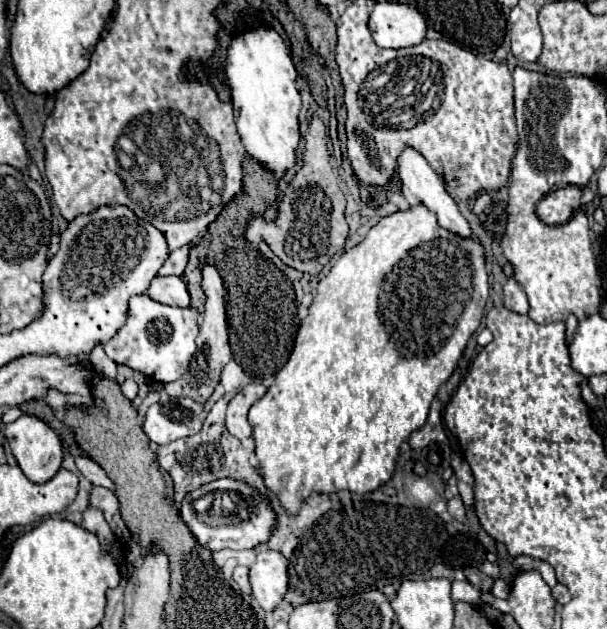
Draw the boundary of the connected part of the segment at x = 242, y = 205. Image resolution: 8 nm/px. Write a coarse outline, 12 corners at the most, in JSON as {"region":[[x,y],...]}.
{"region":[[245,156],[241,192],[191,248],[219,268],[233,358],[271,378],[299,324],[291,280],[243,236],[275,202]]}

